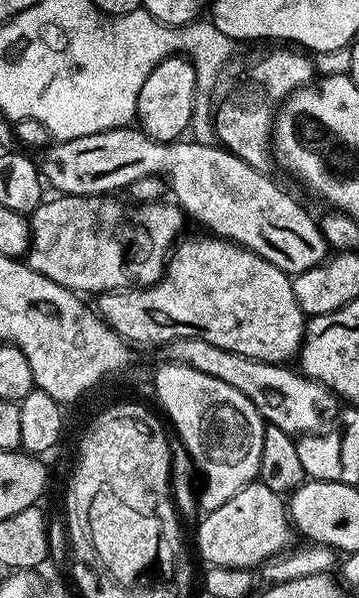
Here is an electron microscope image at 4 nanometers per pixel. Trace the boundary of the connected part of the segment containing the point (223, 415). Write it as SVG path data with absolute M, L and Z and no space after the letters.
M175 361L165 362L165 367L156 367L154 371L154 388L160 403L164 406L163 414L168 414L167 422L176 426L180 439L186 450L192 454L194 462L200 466L204 474L204 492L200 495L201 512L207 513L218 509L218 505L226 505L234 493L238 493L246 485L257 482L262 461L262 437L266 426L258 409L234 385L226 385L226 381L218 381L218 377L210 377L210 373L200 373L192 369L188 363Z

